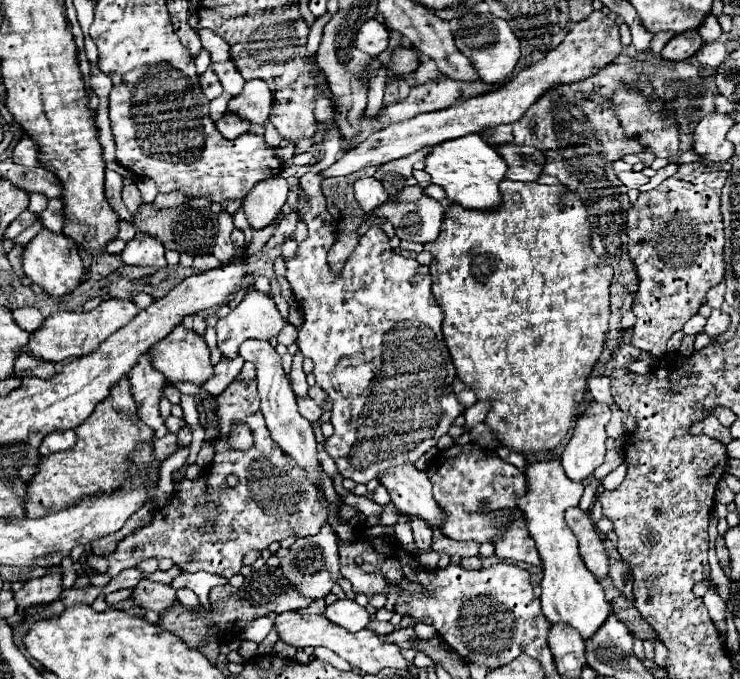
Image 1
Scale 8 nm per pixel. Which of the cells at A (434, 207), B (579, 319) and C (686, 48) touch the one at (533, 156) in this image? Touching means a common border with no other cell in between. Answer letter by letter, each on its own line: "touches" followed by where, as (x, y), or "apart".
A: apart
B: touches (521, 181)
C: apart

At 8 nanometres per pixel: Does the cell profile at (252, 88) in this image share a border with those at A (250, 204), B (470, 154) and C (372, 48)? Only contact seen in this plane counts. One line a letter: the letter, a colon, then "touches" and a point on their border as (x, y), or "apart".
A: apart
B: apart
C: apart

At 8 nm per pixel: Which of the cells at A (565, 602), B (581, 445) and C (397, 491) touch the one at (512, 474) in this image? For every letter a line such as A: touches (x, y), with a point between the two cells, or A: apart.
A: touches (526, 520)
B: apart
C: touches (436, 500)

